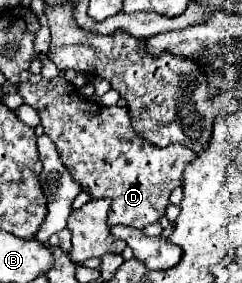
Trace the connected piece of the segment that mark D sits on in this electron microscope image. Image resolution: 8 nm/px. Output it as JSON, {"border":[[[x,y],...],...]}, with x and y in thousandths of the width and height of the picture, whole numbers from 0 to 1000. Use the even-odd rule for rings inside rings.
{"border":[[[256,269],[174,283],[149,304],[74,297],[74,325],[99,346],[99,367],[157,389],[182,473],[231,509],[248,565],[306,636],[322,636],[380,700],[463,707],[438,777],[446,799],[521,792],[595,806],[678,763],[702,678],[727,657],[752,657],[752,608],[810,558],[802,537],[752,509],[702,509],[686,523],[620,509],[545,452],[529,382],[421,375],[339,346]]]}

